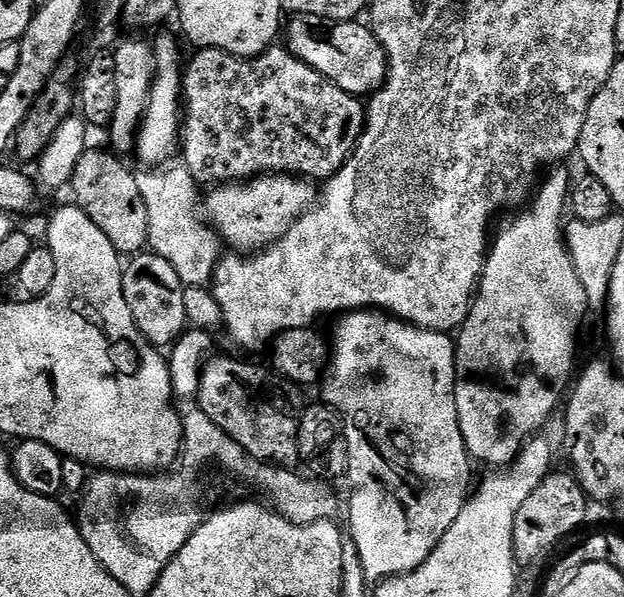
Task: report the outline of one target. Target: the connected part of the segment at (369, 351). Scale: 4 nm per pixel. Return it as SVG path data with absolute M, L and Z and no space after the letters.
M361 309L341 314L335 323L332 339L330 335L330 362L322 379L322 388L324 387L322 399L340 415L342 437L350 453L350 465L346 476L347 482L352 482L352 496L348 499L348 527L352 530L350 541L356 546L364 575L369 581L391 579L393 575L407 575L424 563L426 557L430 557L432 550L440 544L442 537L450 529L450 525L458 521L458 513L462 513L464 504L468 501L470 488L473 486L471 467L473 464L470 462L468 447L464 444L460 432L456 408L456 344L451 334L443 331L427 331L415 327L413 323L403 323L393 315L375 309Z

